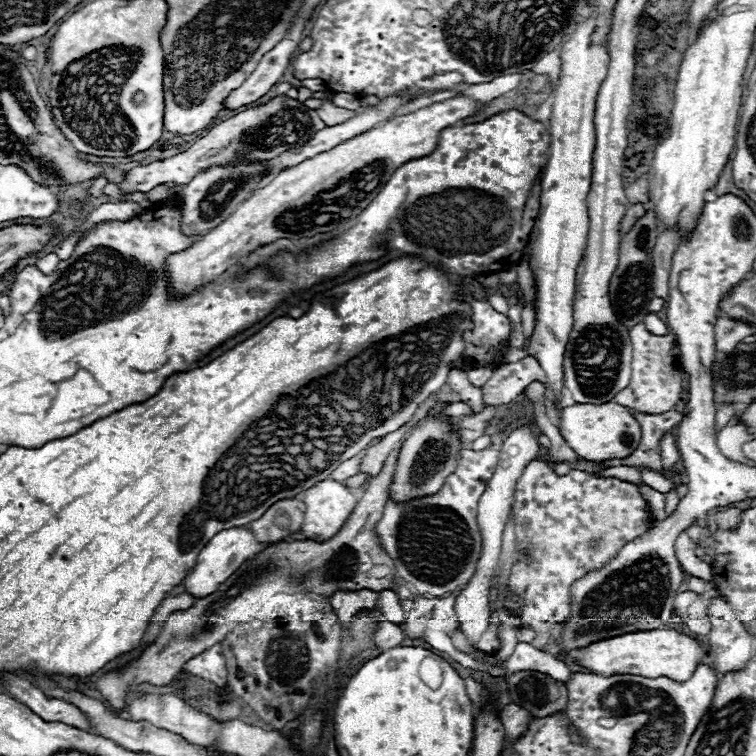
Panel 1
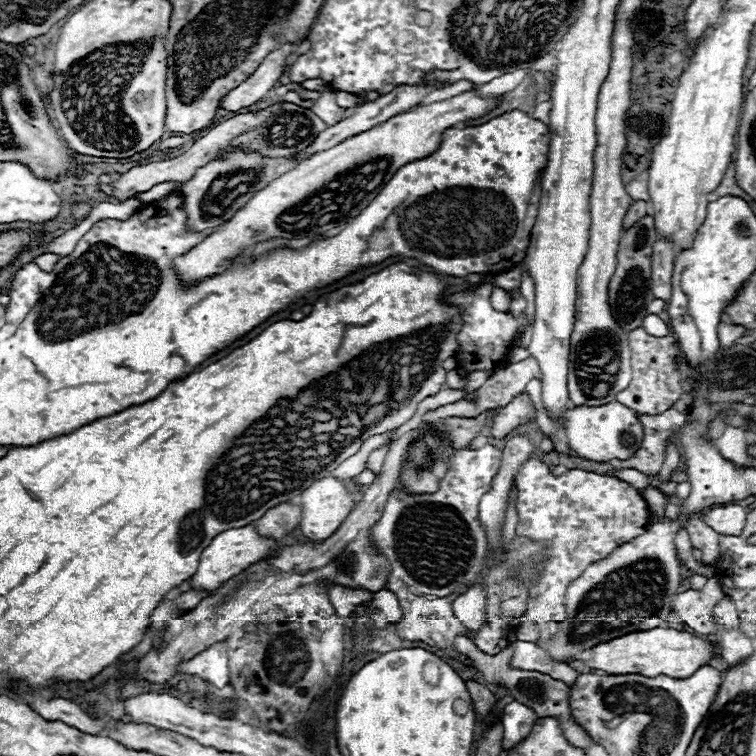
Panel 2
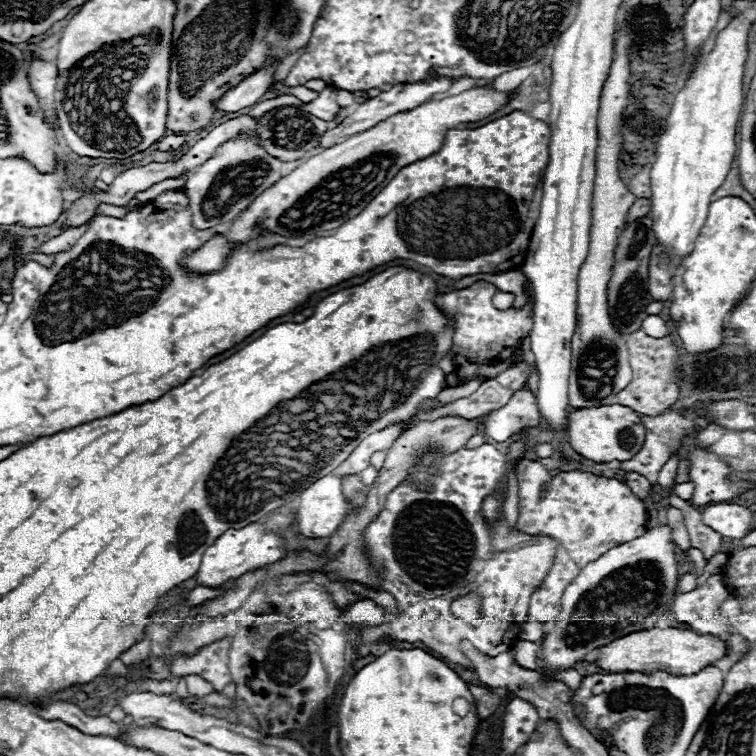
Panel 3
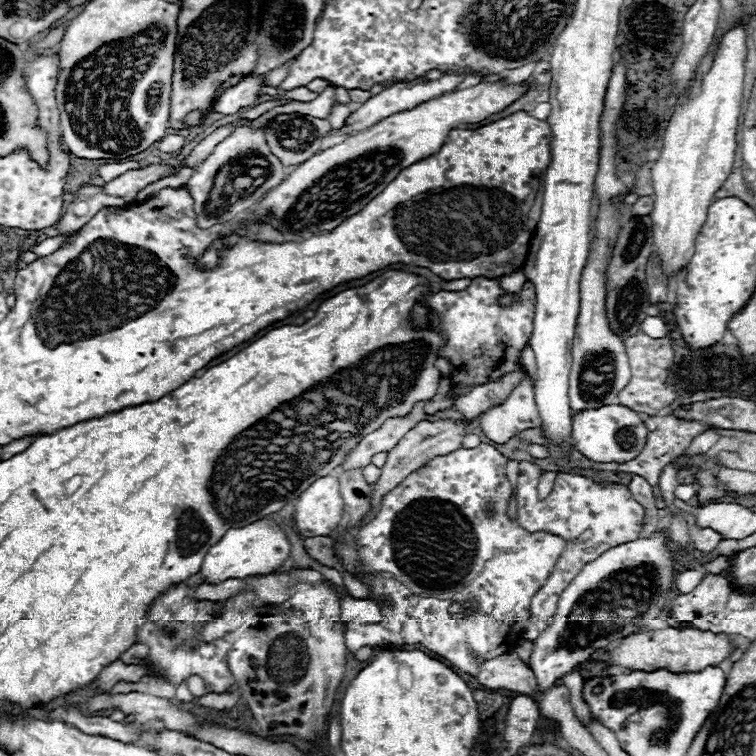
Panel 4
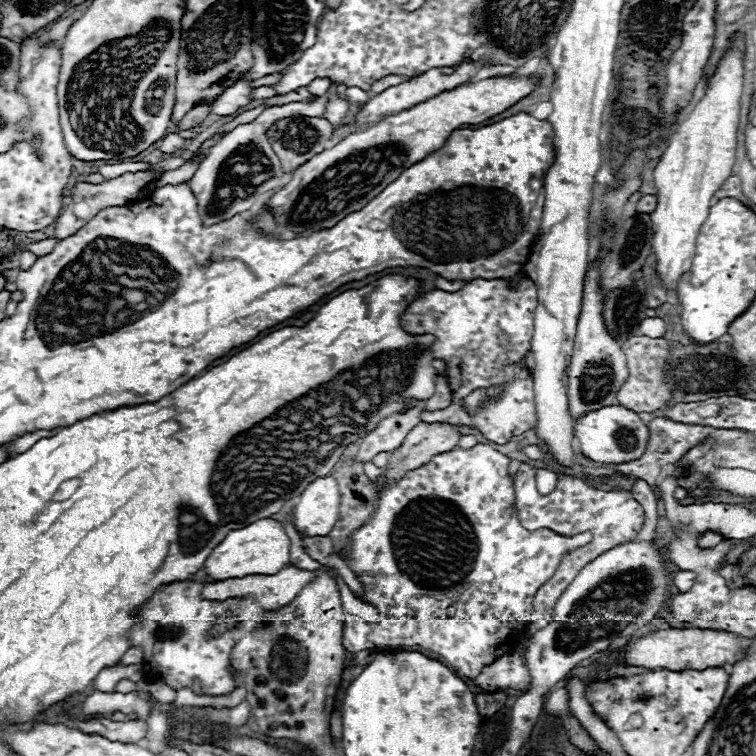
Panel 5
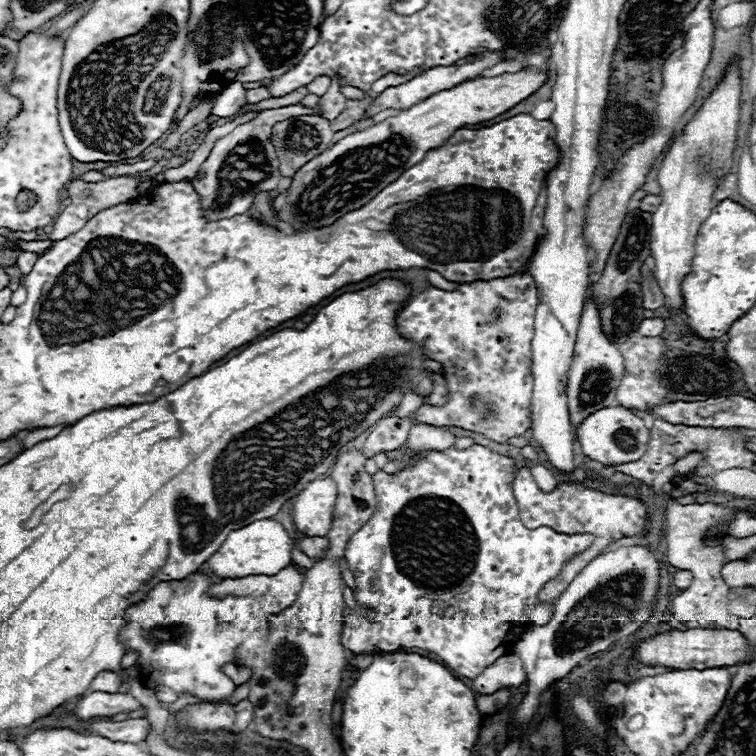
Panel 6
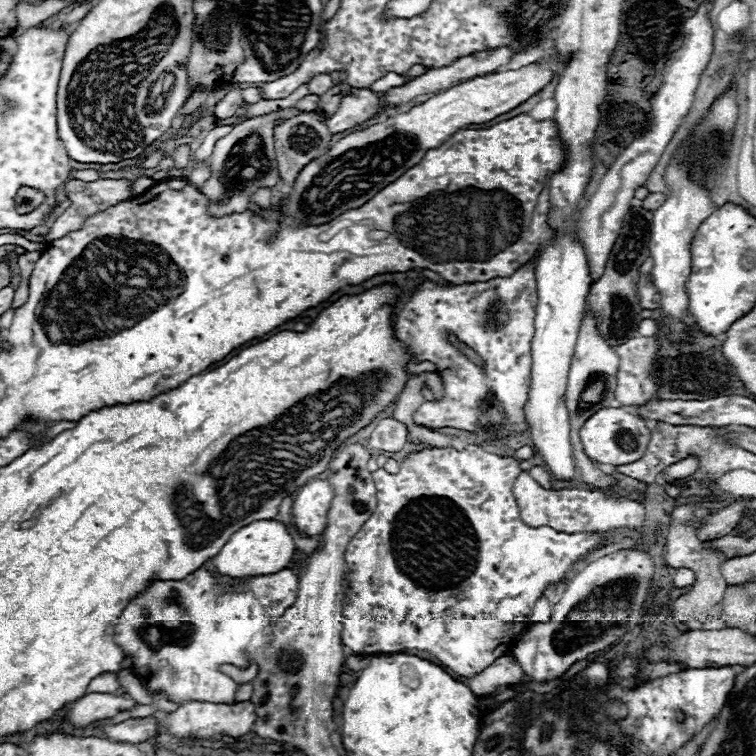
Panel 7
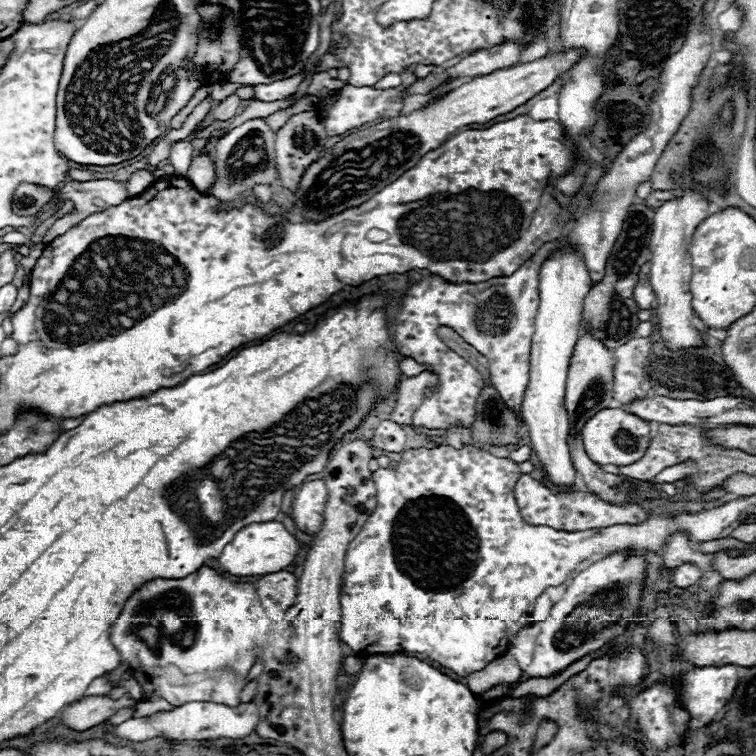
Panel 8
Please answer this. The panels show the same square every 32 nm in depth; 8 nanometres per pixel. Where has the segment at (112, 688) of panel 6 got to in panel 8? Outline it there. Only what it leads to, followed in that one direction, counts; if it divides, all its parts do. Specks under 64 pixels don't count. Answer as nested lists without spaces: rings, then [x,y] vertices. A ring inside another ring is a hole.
[[[96,678],[90,686],[88,686],[88,690],[84,692],[86,696],[104,696],[104,694],[108,694],[112,690],[112,686],[104,680],[104,678]]]

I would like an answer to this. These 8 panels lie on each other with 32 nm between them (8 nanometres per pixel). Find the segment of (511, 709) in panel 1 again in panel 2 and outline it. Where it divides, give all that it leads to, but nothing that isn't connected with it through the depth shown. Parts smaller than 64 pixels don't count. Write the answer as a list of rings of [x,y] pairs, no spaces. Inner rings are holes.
[[[510,702],[504,708],[502,714],[502,726],[504,726],[504,738],[502,738],[502,748],[504,752],[514,750],[530,732],[532,726],[536,724],[538,716],[532,708],[520,702]]]

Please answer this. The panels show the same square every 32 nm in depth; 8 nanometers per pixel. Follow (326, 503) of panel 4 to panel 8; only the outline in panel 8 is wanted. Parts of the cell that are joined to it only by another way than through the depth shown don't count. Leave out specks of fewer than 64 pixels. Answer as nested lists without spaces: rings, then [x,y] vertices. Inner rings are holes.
[[[312,480],[300,486],[298,494],[292,500],[292,520],[302,532],[314,534],[322,524],[322,512],[328,500],[328,490],[324,480]]]

